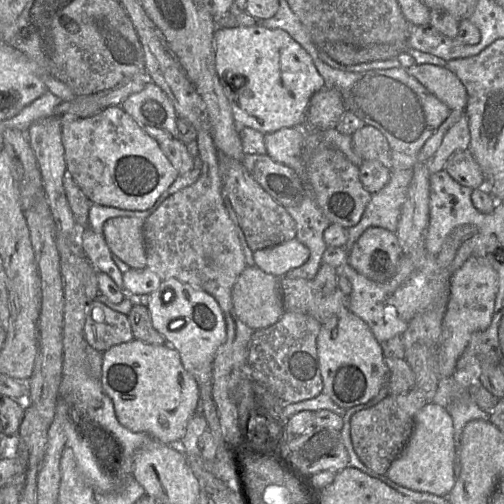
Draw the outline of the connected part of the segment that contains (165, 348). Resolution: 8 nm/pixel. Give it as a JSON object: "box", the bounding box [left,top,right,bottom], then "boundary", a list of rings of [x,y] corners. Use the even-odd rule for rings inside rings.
{"box":[101,338,201,445],"boundary":[[[134,338],[102,353],[101,382],[105,393],[114,403],[119,422],[129,430],[148,434],[163,444],[177,445],[185,436],[189,420],[201,400],[198,383],[184,368],[179,352],[169,344],[152,345]]]}

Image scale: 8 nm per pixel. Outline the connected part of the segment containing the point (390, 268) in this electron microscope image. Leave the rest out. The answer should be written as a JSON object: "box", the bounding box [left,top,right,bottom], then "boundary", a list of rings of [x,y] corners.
{"box":[348,227,402,282],"boundary":[[[369,227],[352,246],[348,263],[370,280],[386,282],[396,273],[402,256],[396,233]]]}

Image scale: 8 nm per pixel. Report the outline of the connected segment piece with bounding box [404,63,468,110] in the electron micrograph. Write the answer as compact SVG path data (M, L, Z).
M414 64L406 71L423 84L450 110L465 110L467 91L461 80L450 69L433 64Z

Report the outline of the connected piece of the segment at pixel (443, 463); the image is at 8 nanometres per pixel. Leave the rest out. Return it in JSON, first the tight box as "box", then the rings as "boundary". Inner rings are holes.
{"box":[385,402,455,497],"boundary":[[[434,402],[416,414],[412,434],[385,476],[405,488],[447,497],[455,485],[455,444],[452,418],[446,408]]]}

